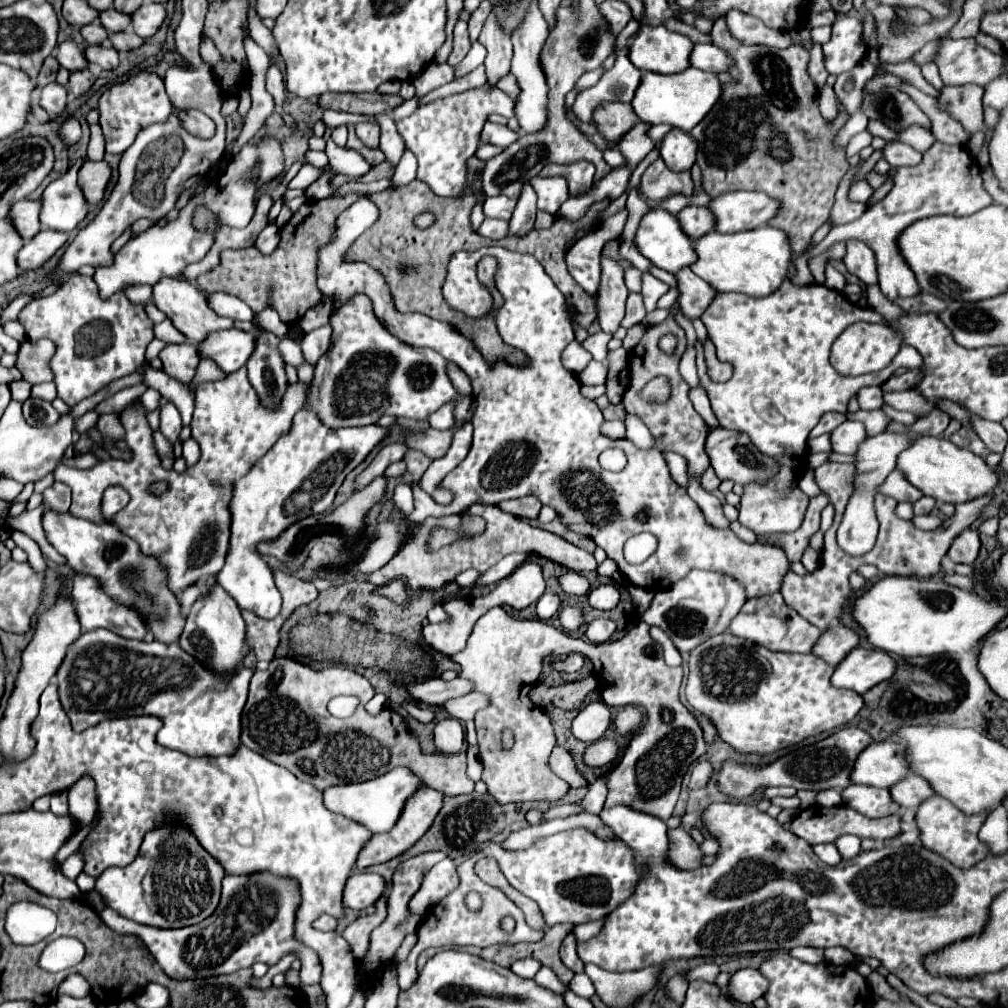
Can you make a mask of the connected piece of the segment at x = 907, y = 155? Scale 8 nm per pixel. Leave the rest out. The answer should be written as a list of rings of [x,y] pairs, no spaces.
[[[892,141],[884,147],[884,159],[892,165],[892,167],[902,167],[902,165],[918,165],[922,161],[922,153],[916,151],[910,145],[904,145],[900,141]]]

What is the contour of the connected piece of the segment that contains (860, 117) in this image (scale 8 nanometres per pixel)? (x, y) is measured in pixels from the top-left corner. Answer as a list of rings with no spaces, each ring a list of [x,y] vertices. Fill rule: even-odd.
[[[858,111],[856,116],[851,116],[845,126],[834,138],[836,147],[846,148],[854,135],[866,130],[868,121],[868,118],[861,111]]]

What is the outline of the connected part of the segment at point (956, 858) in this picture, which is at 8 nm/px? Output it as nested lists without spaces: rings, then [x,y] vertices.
[[[940,795],[930,797],[918,807],[918,813],[916,813],[916,823],[920,829],[920,843],[926,849],[936,851],[938,855],[950,859],[950,863],[954,863],[956,867],[962,867],[962,869],[972,867],[988,855],[988,847],[976,839],[984,819],[986,819],[984,815],[966,815],[958,811],[948,799],[942,799]]]

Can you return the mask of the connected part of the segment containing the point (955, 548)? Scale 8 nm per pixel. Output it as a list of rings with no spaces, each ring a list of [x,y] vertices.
[[[966,529],[962,535],[958,535],[958,539],[952,543],[950,551],[948,551],[948,557],[954,561],[954,563],[968,563],[972,565],[978,557],[978,551],[980,551],[980,537],[978,537],[978,531],[974,529]]]

